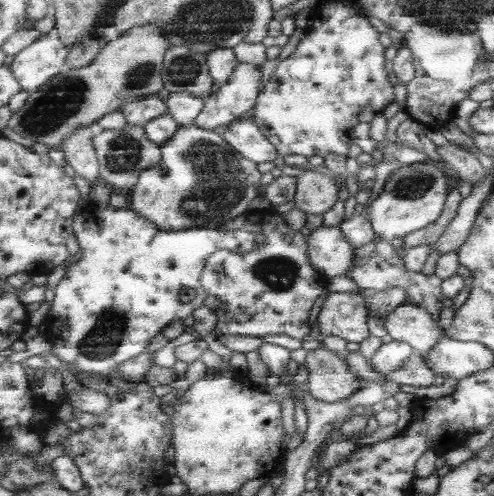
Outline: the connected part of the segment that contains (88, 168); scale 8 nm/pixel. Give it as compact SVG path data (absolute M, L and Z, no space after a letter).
M91 126L80 127L61 144L68 165L91 185L96 181L101 182L100 164L93 141L94 135Z

